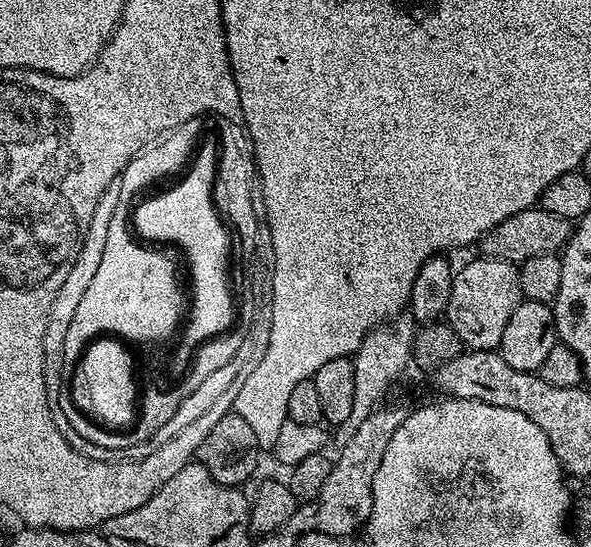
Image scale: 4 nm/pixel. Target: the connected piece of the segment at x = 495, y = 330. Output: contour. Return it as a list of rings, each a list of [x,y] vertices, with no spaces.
[[[480,256],[453,275],[447,324],[469,350],[497,350],[503,340],[503,328],[511,312],[523,301],[519,270],[512,262]]]

